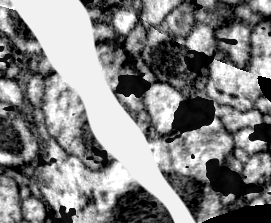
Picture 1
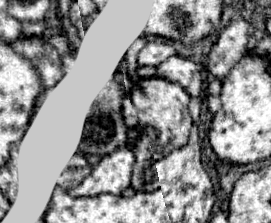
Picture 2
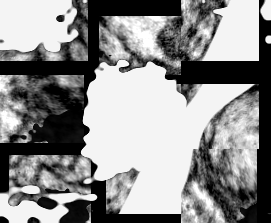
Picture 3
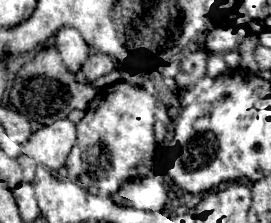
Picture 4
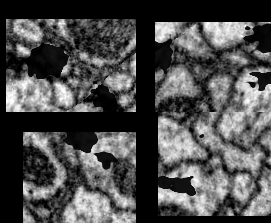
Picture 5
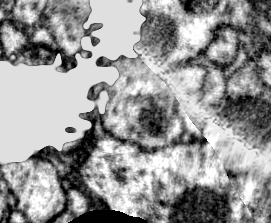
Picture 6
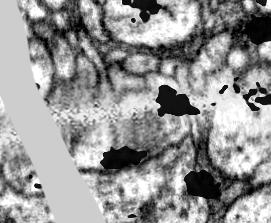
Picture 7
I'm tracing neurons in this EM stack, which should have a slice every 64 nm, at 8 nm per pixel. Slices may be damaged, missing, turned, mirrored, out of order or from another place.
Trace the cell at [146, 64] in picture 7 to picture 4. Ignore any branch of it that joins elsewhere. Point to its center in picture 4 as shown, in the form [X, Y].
[96, 66]

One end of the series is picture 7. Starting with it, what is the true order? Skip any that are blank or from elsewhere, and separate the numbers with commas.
7, 2, 3, 6, 1, 5, 4

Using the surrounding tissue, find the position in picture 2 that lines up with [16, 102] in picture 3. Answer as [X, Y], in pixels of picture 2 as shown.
[13, 117]

